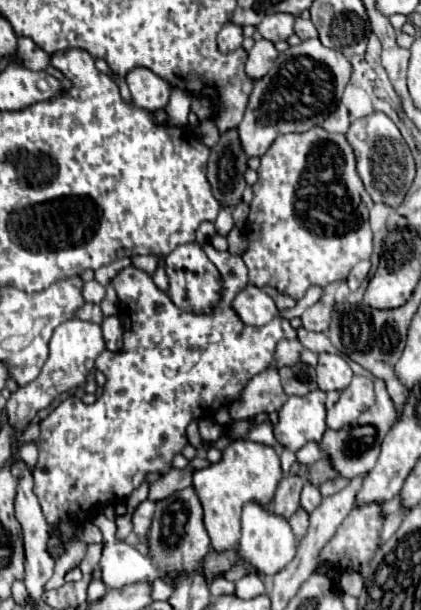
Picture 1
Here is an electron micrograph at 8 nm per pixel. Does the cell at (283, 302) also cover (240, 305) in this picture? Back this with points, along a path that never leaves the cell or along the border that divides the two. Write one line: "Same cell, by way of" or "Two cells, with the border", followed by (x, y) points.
Two cells, with the border (263, 289), (273, 298), (280, 311)

